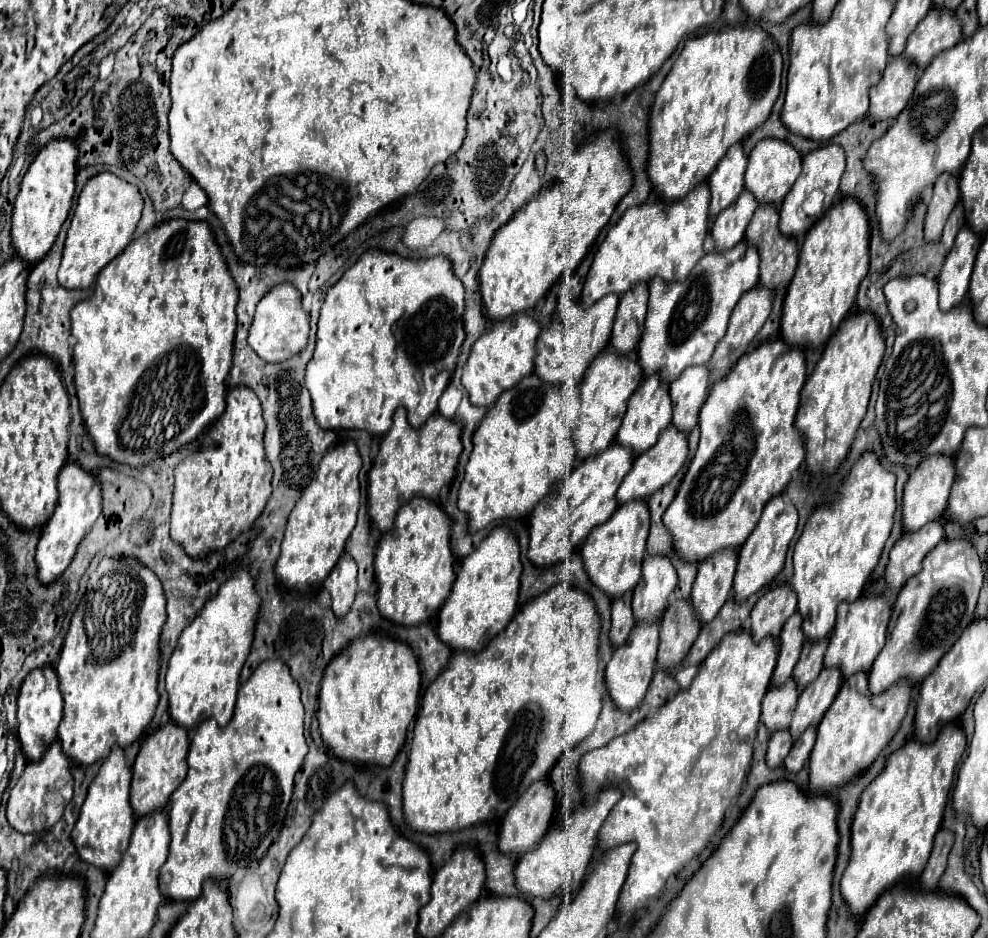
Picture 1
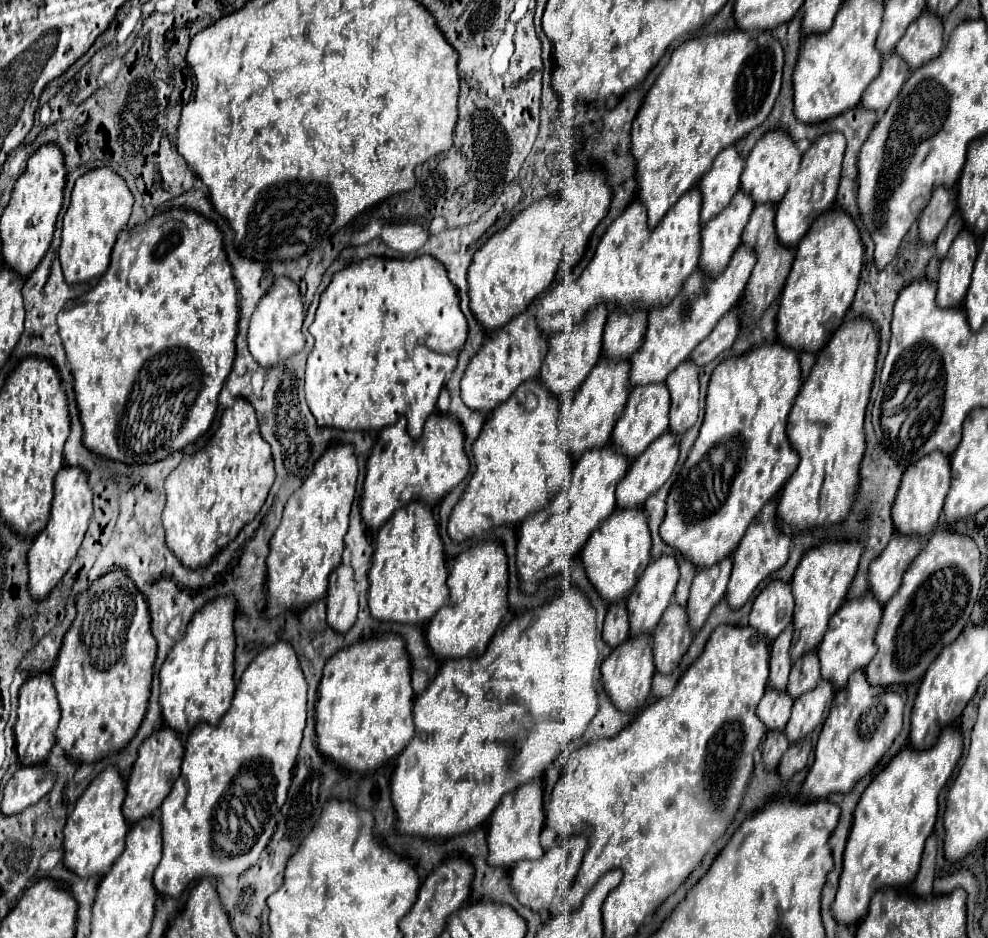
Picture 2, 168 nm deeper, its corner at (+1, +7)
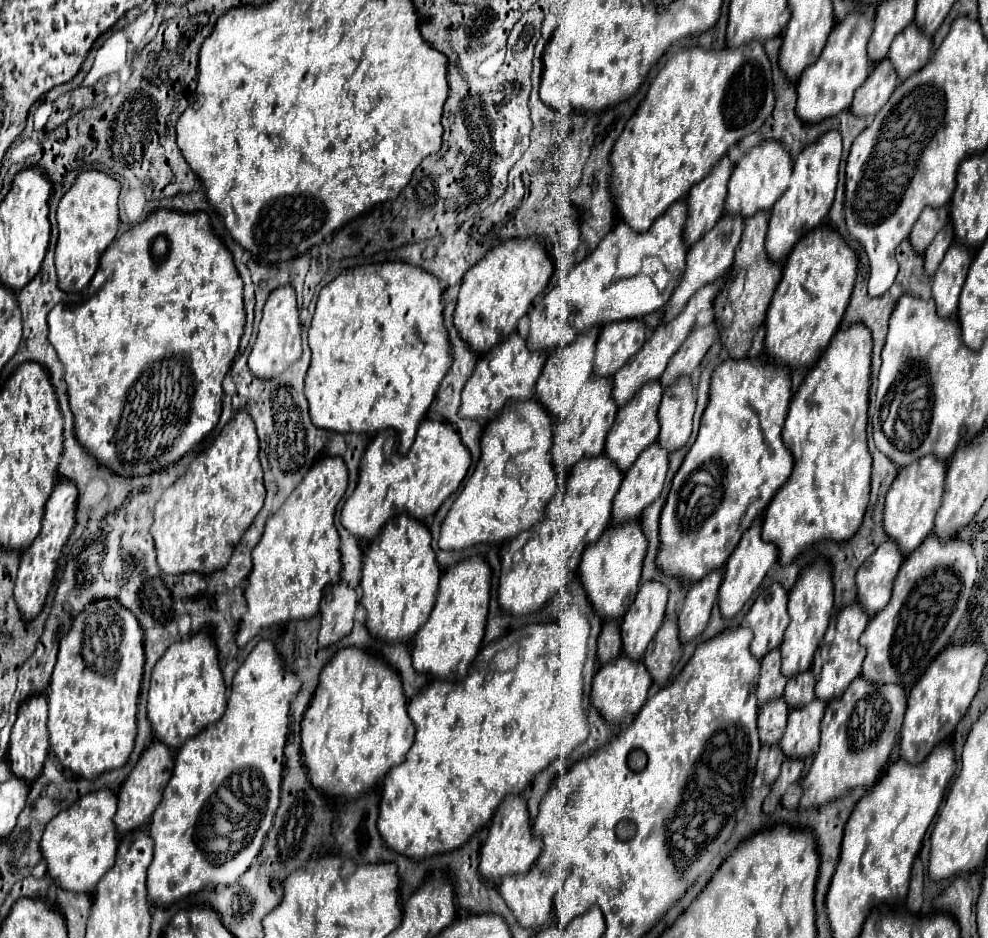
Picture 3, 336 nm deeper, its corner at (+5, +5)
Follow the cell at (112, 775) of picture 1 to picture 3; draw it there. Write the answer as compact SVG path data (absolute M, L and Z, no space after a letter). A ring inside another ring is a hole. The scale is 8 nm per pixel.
M104 787L84 795L70 809L60 811L46 825L40 849L48 863L48 875L60 883L62 889L76 893L94 893L98 881L112 869L118 849L114 813L116 795Z

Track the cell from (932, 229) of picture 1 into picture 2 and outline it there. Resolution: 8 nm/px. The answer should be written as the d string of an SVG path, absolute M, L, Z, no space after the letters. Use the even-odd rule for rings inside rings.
M938 187L934 191L934 195L930 197L928 205L924 207L920 219L918 219L918 231L920 231L920 239L926 245L932 245L936 241L936 237L940 235L940 231L944 229L944 225L948 223L950 215L956 209L956 193L952 189L946 187Z

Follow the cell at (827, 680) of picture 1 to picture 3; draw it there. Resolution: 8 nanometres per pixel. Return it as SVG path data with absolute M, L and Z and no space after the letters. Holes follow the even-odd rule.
M814 699L810 705L802 709L792 709L788 713L788 725L780 747L786 757L804 759L812 751L818 749L820 741L820 721L824 717L824 703Z

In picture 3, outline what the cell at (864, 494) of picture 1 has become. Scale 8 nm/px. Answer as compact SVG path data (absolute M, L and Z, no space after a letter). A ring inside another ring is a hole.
M816 561L802 569L798 575L796 585L792 587L788 595L788 615L790 615L790 625L784 635L784 643L780 647L782 651L782 673L786 677L798 675L812 665L814 651L818 649L820 639L824 637L828 629L828 621L832 615L832 603L834 603L834 585L830 577L830 565Z

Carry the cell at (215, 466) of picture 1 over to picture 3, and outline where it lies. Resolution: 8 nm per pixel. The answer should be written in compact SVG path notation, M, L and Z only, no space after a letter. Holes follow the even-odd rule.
M242 409L234 413L234 417L228 421L228 425L212 443L212 447L190 463L186 475L178 477L174 485L170 485L164 491L154 509L154 523L150 533L156 545L158 565L166 575L182 575L194 571L214 573L226 567L234 545L240 541L242 533L248 529L248 525L264 505L264 483L262 483L262 467L258 453L260 445L254 423Z

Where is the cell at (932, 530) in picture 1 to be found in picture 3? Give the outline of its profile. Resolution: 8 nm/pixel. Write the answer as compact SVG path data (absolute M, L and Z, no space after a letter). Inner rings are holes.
M888 539L862 563L862 569L856 573L856 587L858 603L866 609L866 613L876 615L884 609L884 605L888 605L902 561L902 551L892 539Z

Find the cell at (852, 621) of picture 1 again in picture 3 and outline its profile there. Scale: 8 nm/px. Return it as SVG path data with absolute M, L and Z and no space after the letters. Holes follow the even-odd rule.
M860 603L840 609L830 619L830 627L828 627L824 639L820 641L820 647L818 647L818 651L814 655L814 663L812 663L812 671L816 677L816 699L830 701L834 697L840 697L846 691L846 687L860 675L862 661L866 657L866 649L862 649L858 639L860 639L862 631L866 629L868 621L870 621L870 615L864 611L864 607Z

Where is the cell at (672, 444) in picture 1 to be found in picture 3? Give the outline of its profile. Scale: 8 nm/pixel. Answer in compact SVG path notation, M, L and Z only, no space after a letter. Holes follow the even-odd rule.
M652 443L640 457L638 461L626 471L624 475L624 481L620 485L620 491L616 493L614 497L614 505L612 505L612 523L624 523L624 521L630 521L630 519L638 519L640 513L644 511L644 507L648 507L662 491L662 485L664 485L664 477L666 477L666 471L668 471L668 457L670 453L660 447L658 443Z

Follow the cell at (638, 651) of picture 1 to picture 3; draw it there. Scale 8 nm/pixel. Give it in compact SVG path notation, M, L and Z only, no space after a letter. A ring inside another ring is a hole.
M620 653L614 661L608 661L606 665L602 665L598 669L598 673L594 675L594 683L592 683L592 705L600 711L600 715L608 721L608 723L618 723L622 715L636 715L648 695L648 689L652 685L652 677L646 669L646 665L642 665L642 661L630 661L624 653Z

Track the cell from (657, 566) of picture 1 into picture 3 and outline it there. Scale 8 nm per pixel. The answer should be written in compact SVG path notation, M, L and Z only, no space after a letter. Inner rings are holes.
M644 581L630 609L626 611L622 631L622 651L630 659L642 659L648 643L662 625L668 601L666 585L658 581Z

